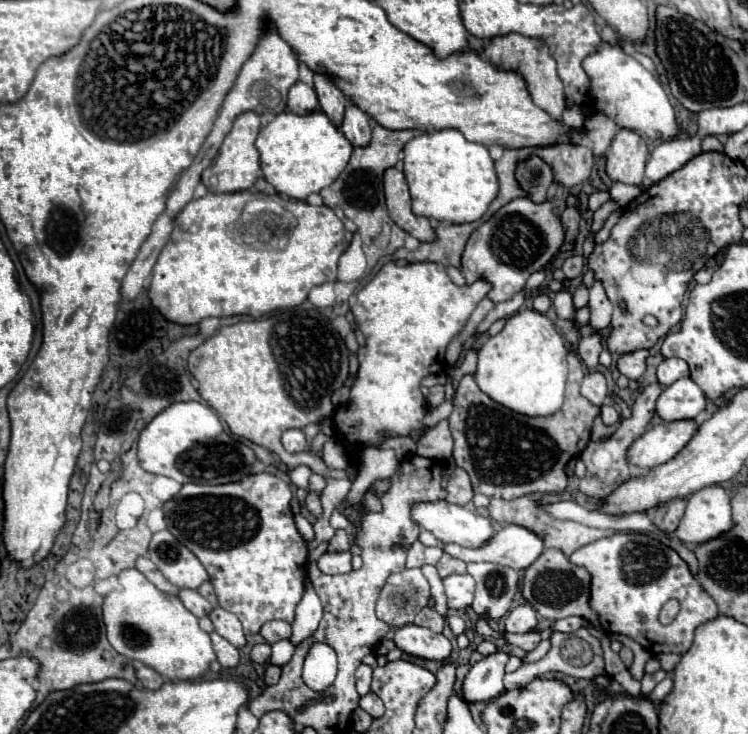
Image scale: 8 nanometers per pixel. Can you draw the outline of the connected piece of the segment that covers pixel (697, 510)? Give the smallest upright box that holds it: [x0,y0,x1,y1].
[676,486,732,542]

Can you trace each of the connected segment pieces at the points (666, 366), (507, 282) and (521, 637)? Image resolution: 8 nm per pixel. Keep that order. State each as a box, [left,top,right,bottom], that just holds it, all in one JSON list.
[[658,358,688,386],[462,196,566,304],[504,632,540,652]]

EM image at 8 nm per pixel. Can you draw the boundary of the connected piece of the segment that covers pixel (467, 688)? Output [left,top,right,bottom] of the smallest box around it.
[462,652,508,704]

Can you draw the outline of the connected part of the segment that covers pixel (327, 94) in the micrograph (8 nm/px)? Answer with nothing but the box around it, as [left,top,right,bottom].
[314,72,348,126]

